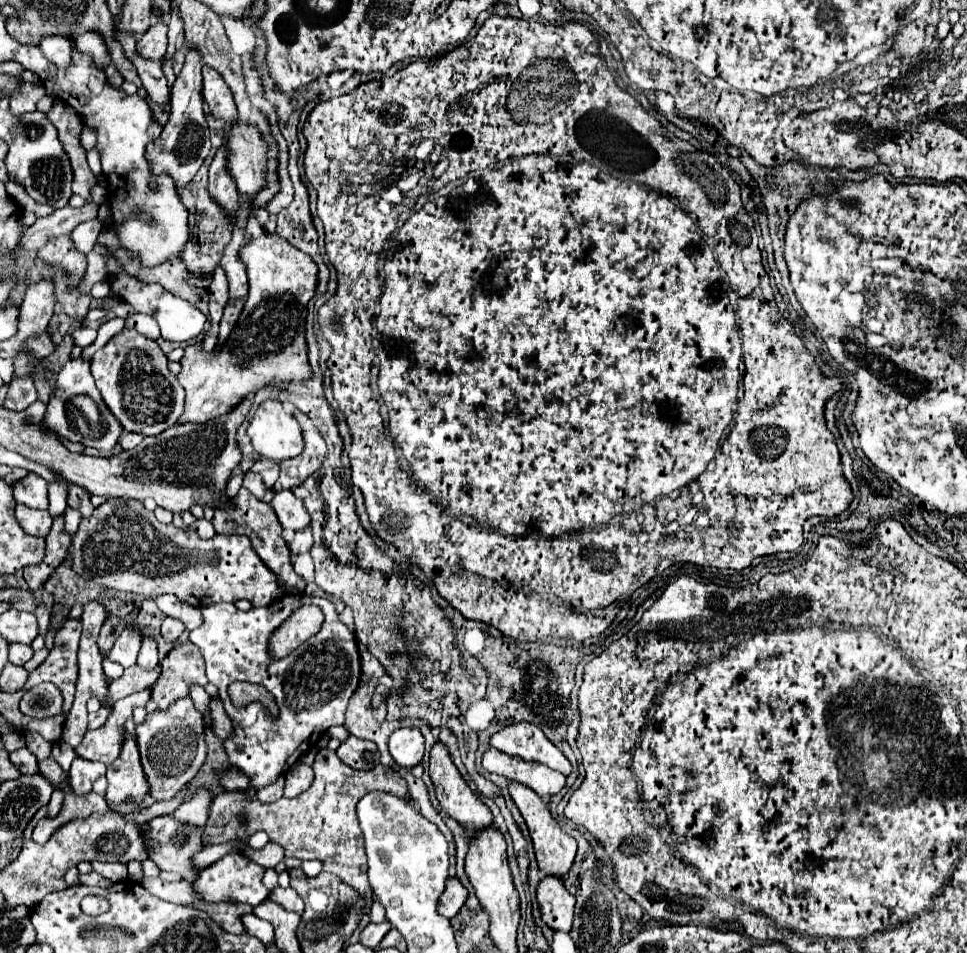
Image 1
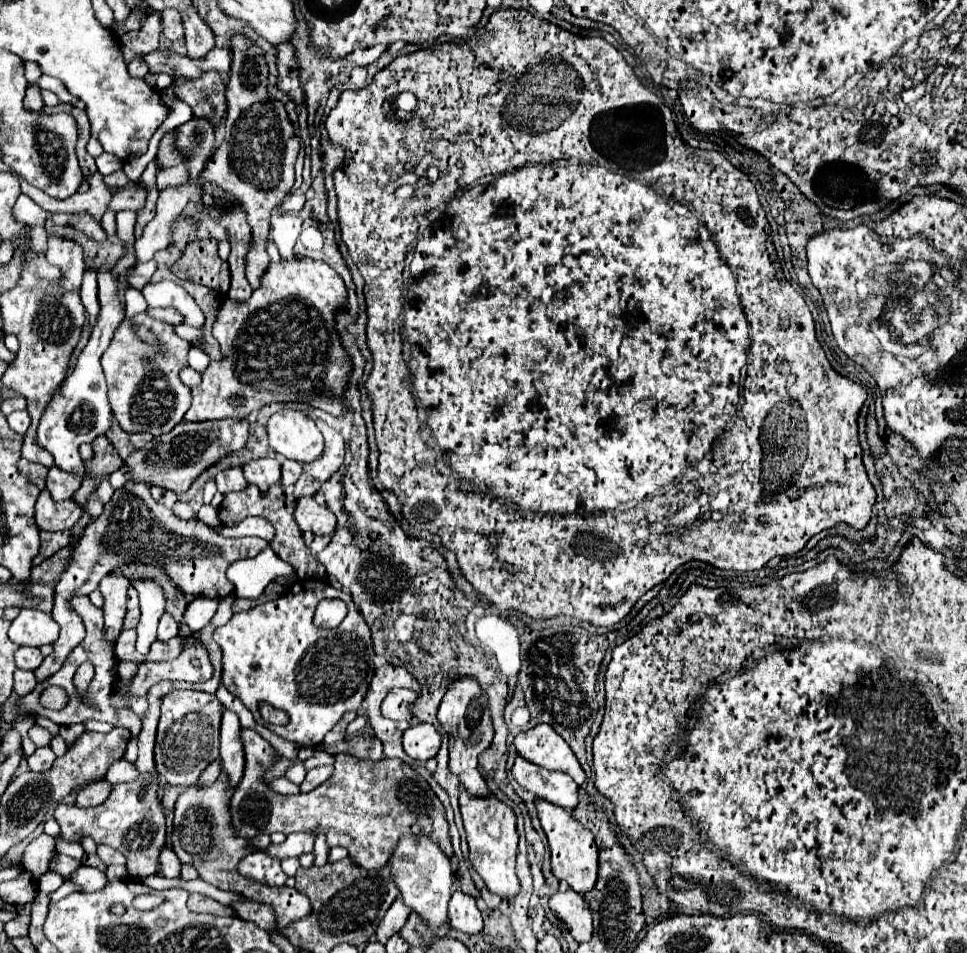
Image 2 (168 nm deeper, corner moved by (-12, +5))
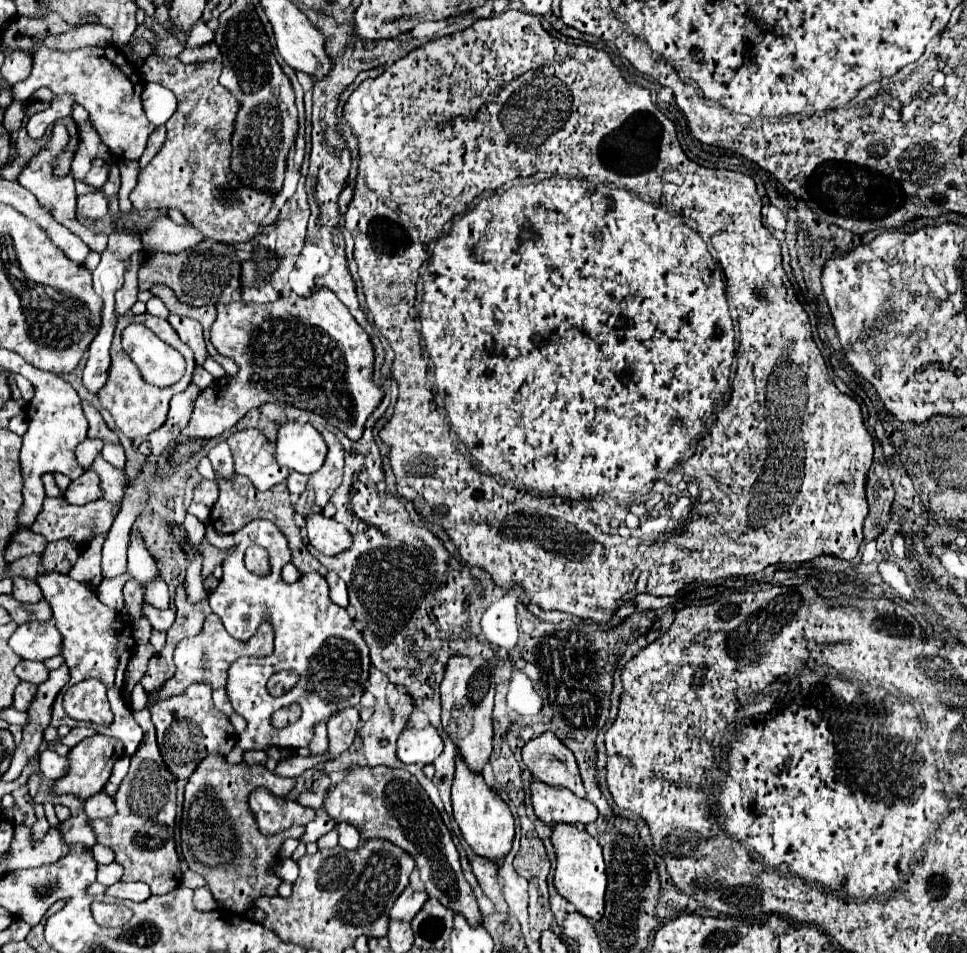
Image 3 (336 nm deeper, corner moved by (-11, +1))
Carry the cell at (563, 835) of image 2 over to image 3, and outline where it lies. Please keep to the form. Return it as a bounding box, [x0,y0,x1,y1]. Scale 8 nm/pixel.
[550,824,606,920]

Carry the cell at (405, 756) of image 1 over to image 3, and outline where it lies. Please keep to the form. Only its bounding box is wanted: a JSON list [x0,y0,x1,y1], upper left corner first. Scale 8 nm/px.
[396,726,442,766]

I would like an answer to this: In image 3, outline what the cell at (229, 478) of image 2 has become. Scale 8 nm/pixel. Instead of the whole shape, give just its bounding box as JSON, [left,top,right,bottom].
[208,442,234,480]

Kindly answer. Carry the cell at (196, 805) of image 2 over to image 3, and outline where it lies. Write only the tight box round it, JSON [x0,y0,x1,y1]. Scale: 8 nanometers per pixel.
[180,754,304,912]

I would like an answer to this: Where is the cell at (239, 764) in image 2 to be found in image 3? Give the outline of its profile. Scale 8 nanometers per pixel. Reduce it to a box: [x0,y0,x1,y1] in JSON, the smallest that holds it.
[244,750,268,766]

